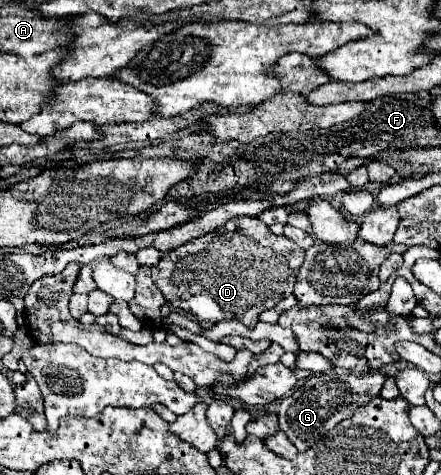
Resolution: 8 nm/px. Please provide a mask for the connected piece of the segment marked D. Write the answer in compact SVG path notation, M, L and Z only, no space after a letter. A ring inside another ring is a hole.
M242 215L226 221L224 225L202 237L196 237L194 241L188 241L186 245L168 251L160 259L160 263L152 267L152 279L172 307L188 311L196 315L200 321L218 323L222 319L238 319L244 325L252 327L258 323L258 315L264 309L270 309L284 297L292 295L296 273L302 261L304 251L296 247L294 241L290 241L284 235L270 233L270 229L260 219Z

